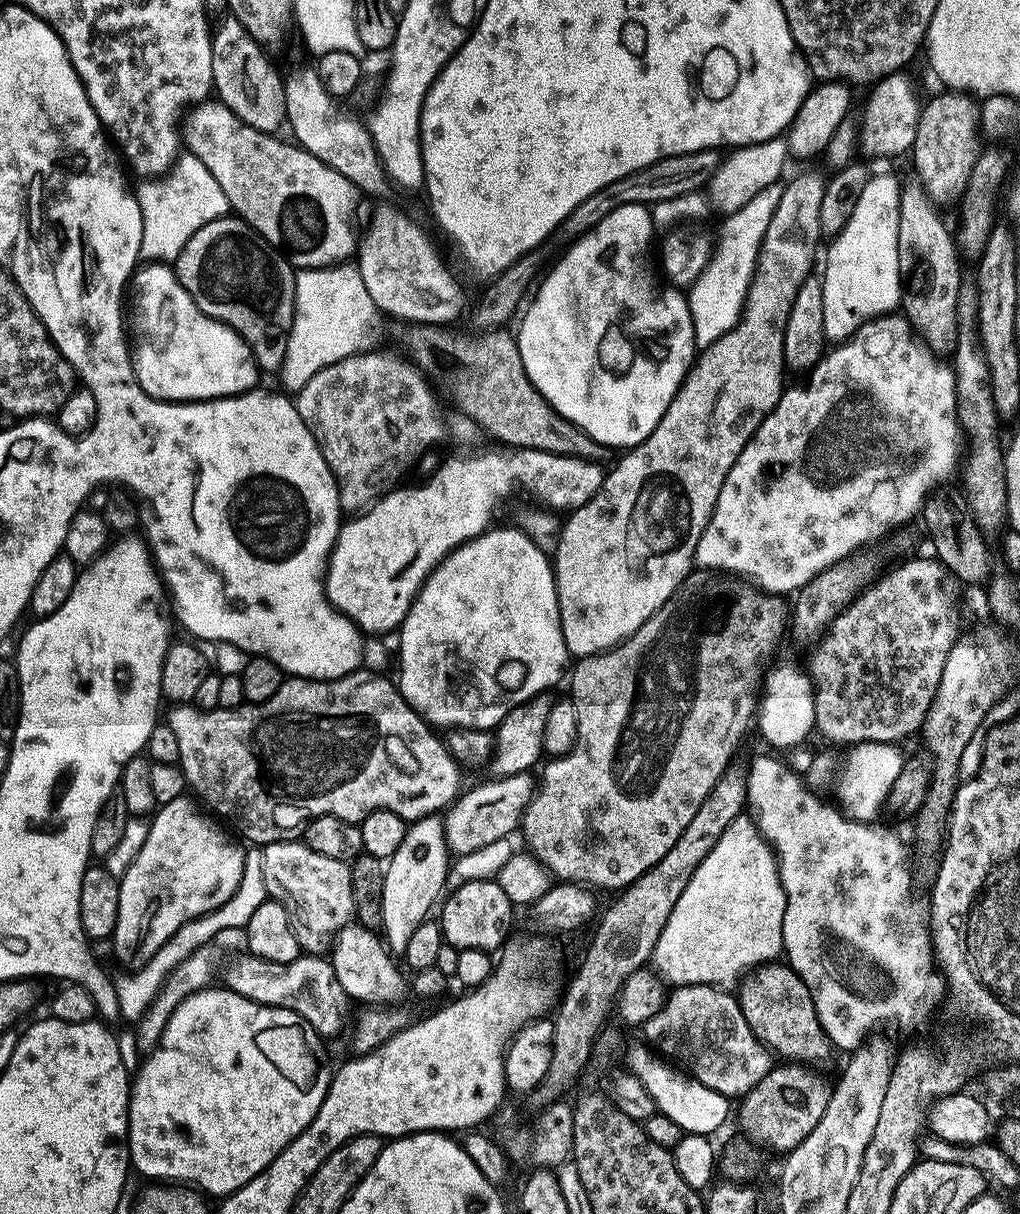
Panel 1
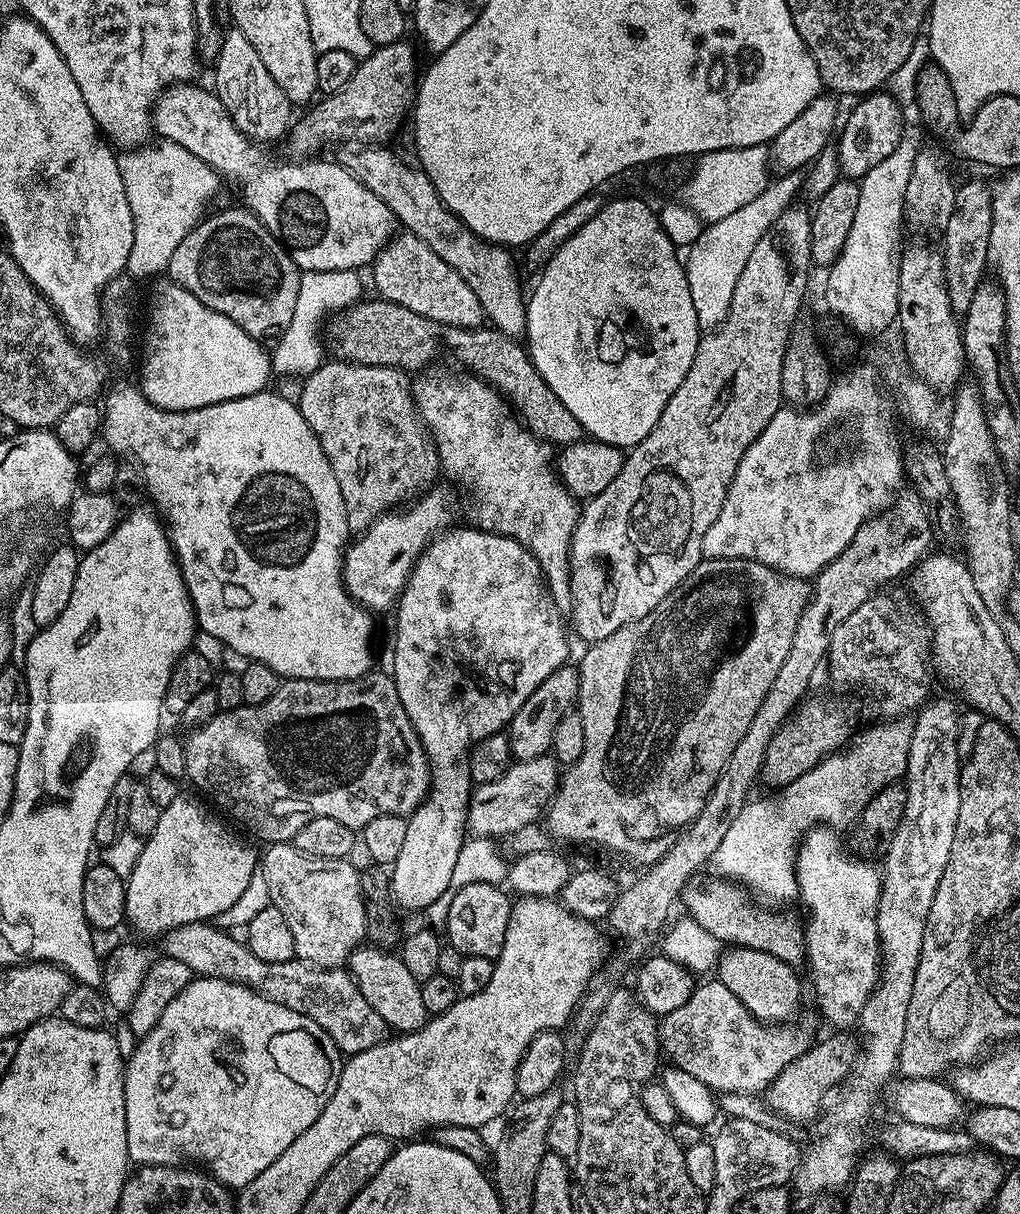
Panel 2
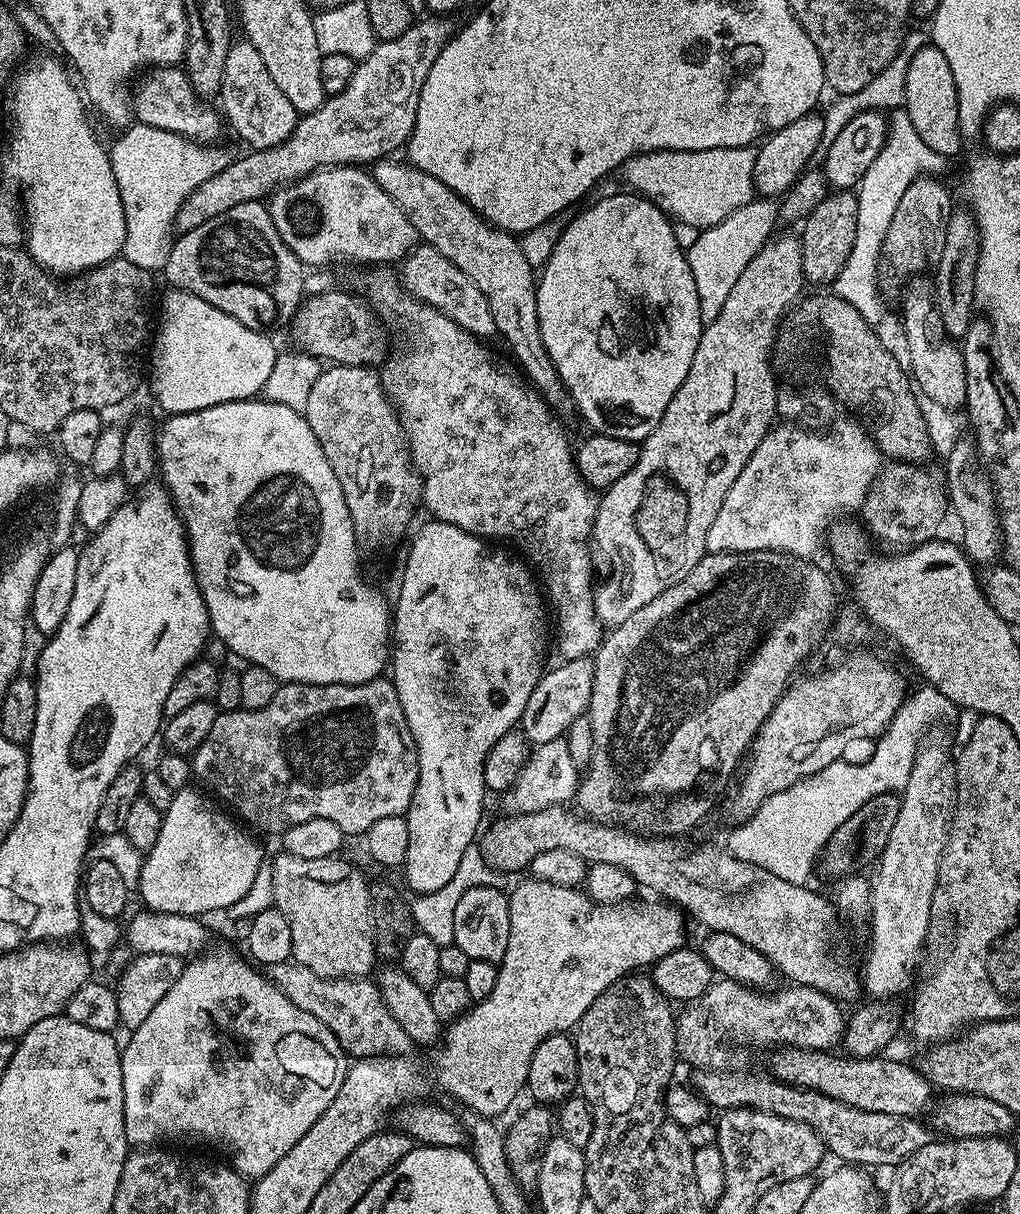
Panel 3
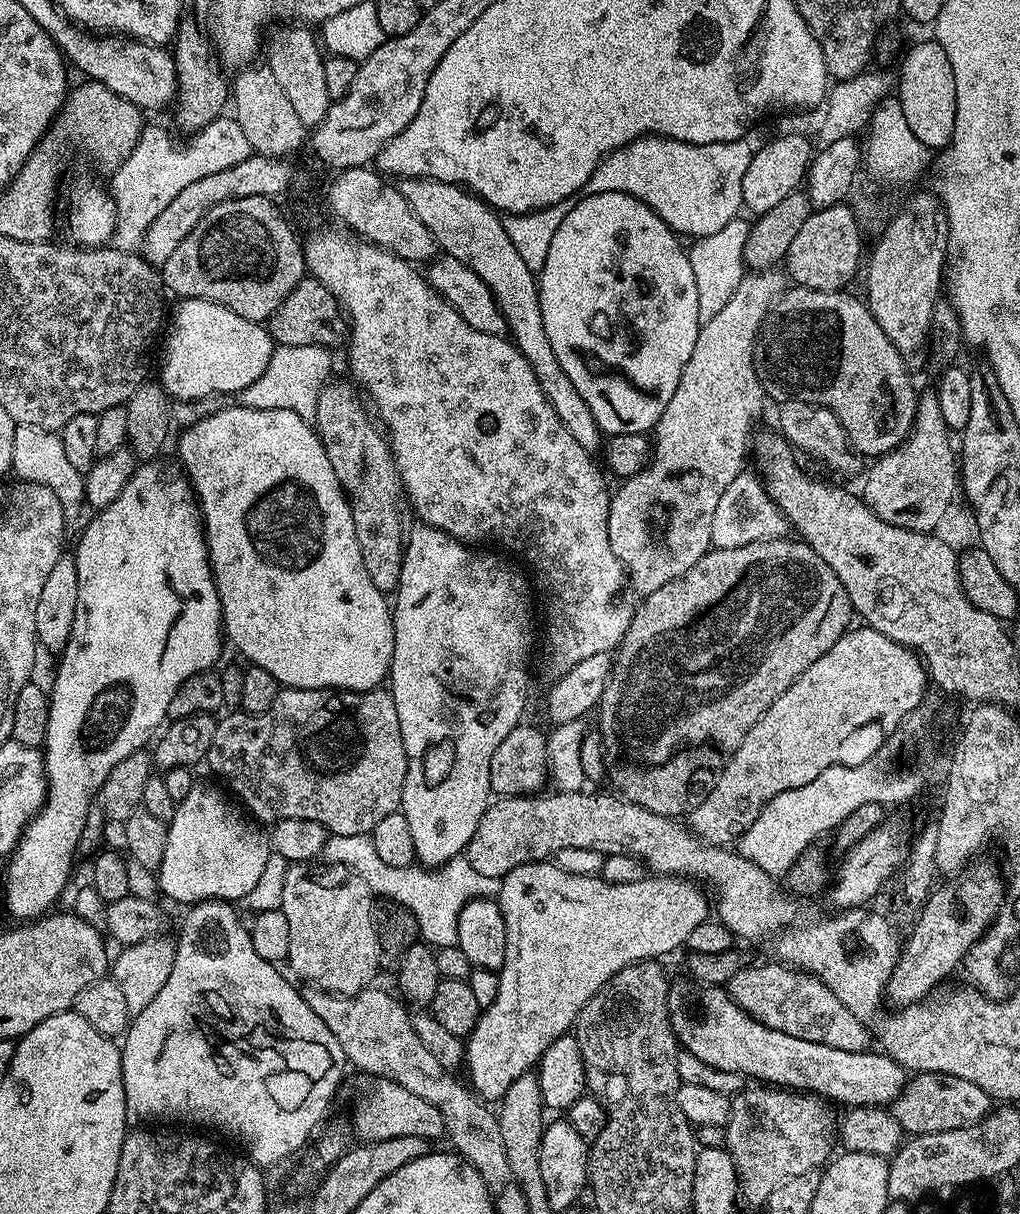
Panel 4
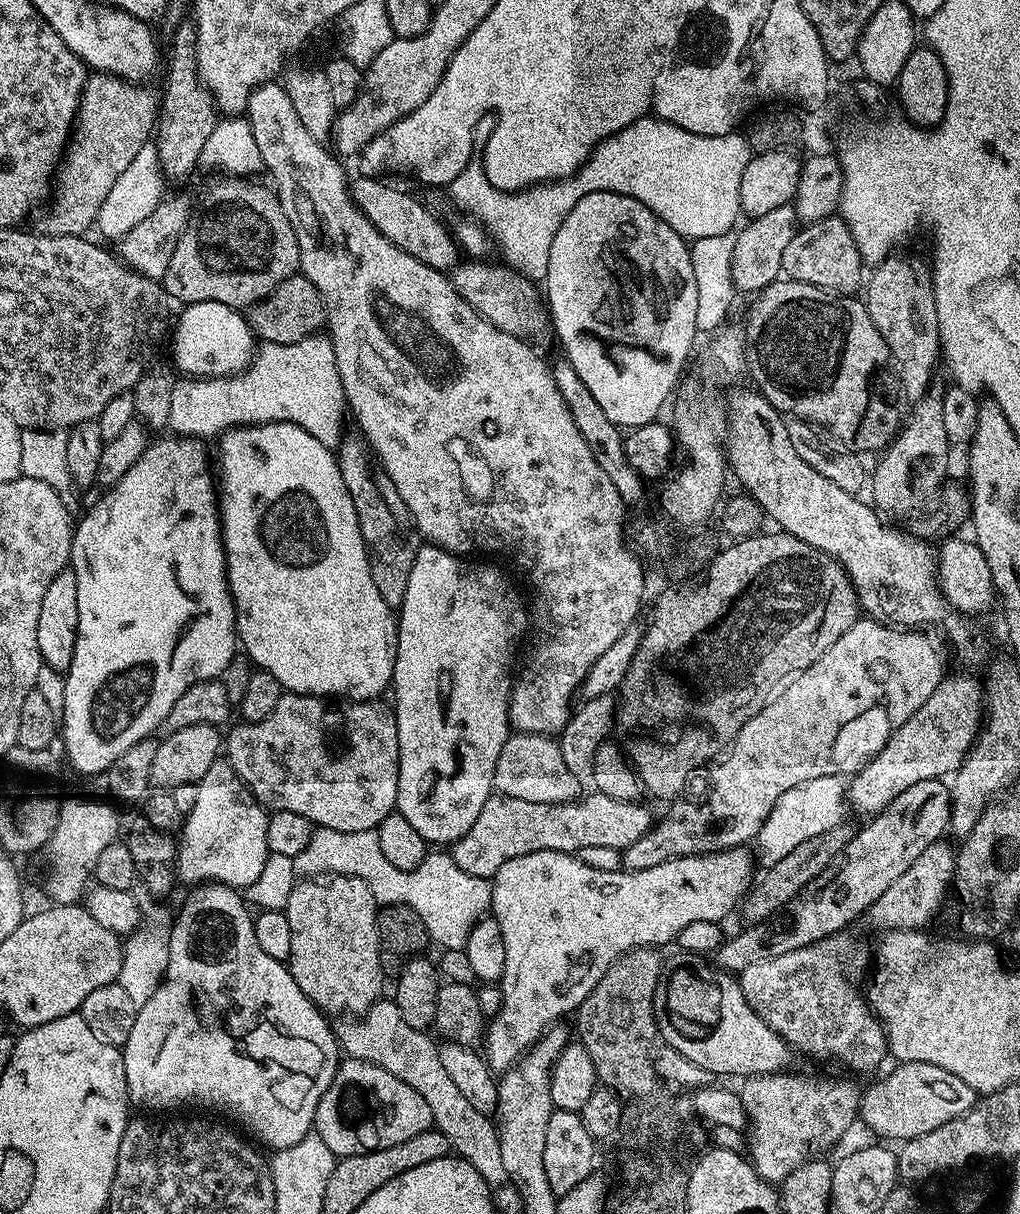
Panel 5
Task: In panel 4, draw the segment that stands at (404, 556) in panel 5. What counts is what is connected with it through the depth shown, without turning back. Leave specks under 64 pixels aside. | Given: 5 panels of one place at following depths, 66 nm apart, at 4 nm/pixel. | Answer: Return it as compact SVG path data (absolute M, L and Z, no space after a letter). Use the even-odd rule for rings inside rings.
M325 384L318 394L314 427L326 450L326 458L330 458L330 466L334 466L334 474L348 498L354 518L354 534L358 534L366 574L370 574L370 582L374 582L380 592L392 594L400 581L406 547L406 533L400 529L400 475L387 435L358 395L357 389L348 384Z

